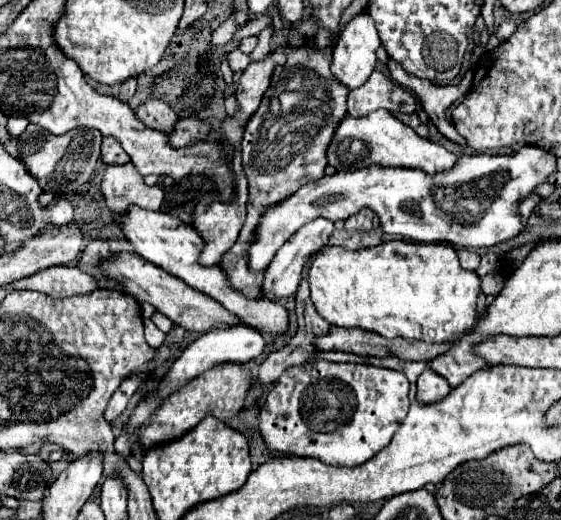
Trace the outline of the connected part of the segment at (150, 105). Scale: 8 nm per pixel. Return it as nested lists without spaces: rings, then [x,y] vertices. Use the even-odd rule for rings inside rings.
[[[151,98],[147,100],[143,106],[139,106],[135,110],[135,116],[149,128],[153,130],[171,130],[171,126],[175,126],[175,122],[179,122],[177,112],[163,100],[159,98]]]

